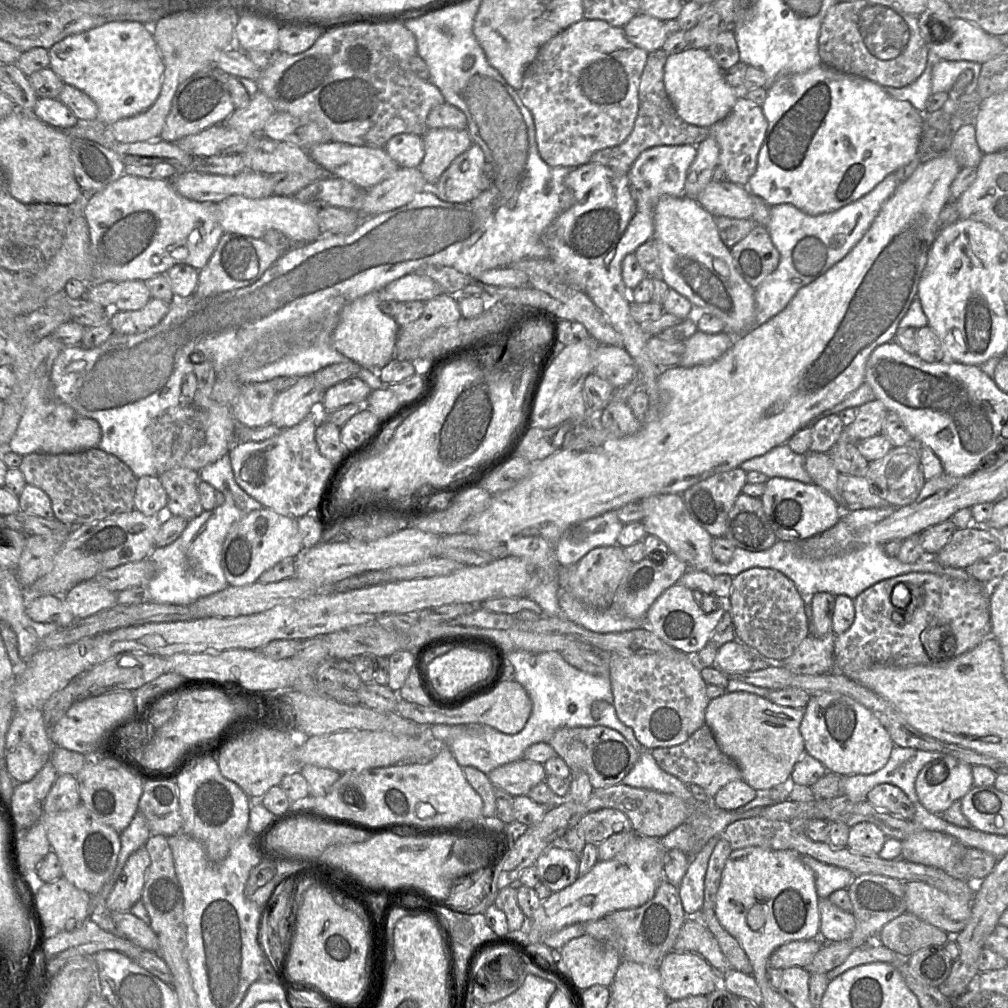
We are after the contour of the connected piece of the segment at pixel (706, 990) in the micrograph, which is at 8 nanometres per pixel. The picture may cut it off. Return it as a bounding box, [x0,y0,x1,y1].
[658,951,721,1001]

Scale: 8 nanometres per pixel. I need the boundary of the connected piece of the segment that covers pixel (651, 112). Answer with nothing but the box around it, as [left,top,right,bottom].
[591,48,709,174]

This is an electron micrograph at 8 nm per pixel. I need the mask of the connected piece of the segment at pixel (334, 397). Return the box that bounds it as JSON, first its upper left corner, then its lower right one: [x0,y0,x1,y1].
[320,377,371,413]

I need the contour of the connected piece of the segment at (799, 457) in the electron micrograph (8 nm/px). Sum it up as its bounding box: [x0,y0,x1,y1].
[741,444,813,484]

